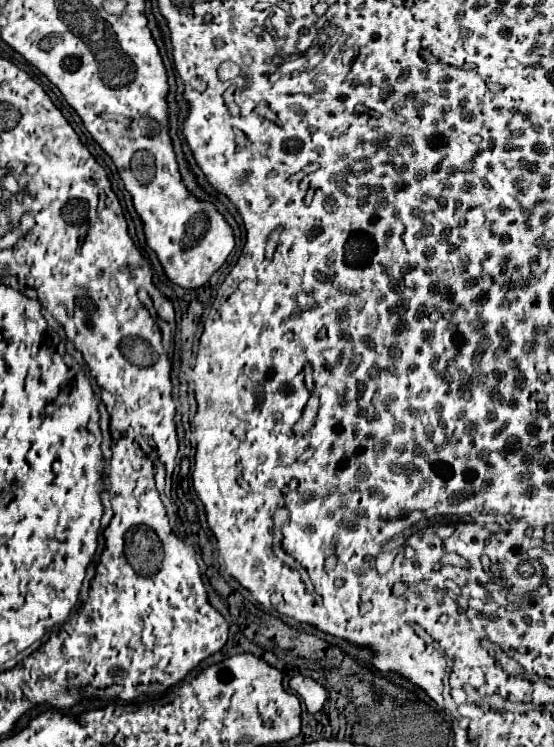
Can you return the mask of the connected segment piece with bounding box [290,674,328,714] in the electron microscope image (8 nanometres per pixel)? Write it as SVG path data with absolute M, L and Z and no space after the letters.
M300 674L294 676L294 678L290 680L290 688L302 698L302 702L306 704L306 710L308 710L310 714L316 714L318 710L322 710L326 698L328 698L324 686L318 684L316 680L308 678L308 676L300 676Z

